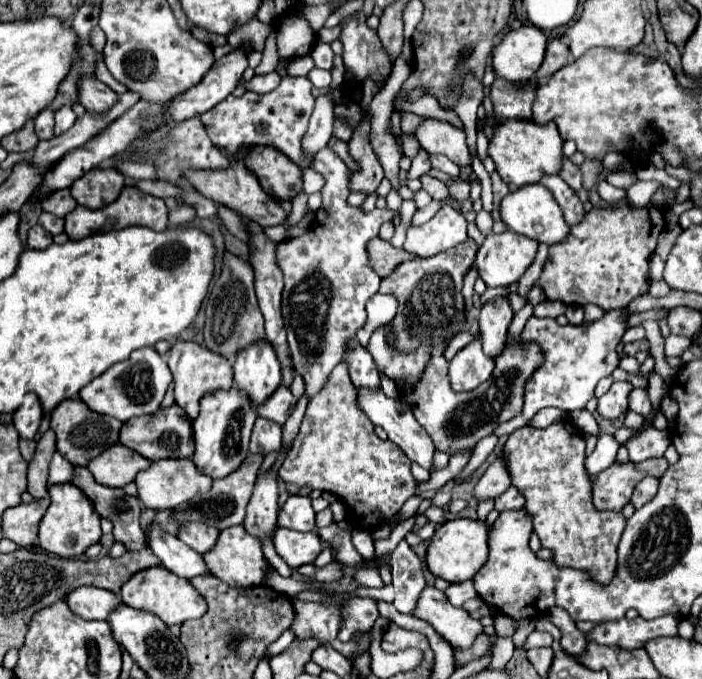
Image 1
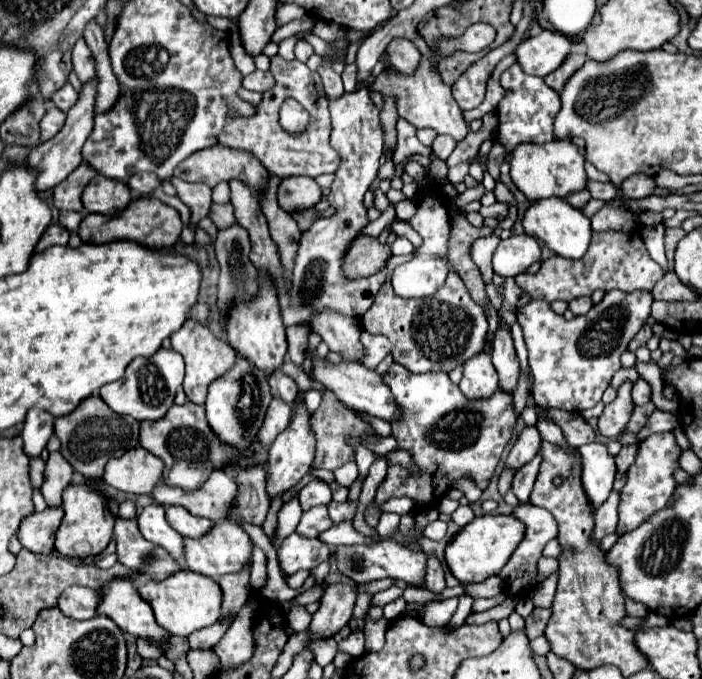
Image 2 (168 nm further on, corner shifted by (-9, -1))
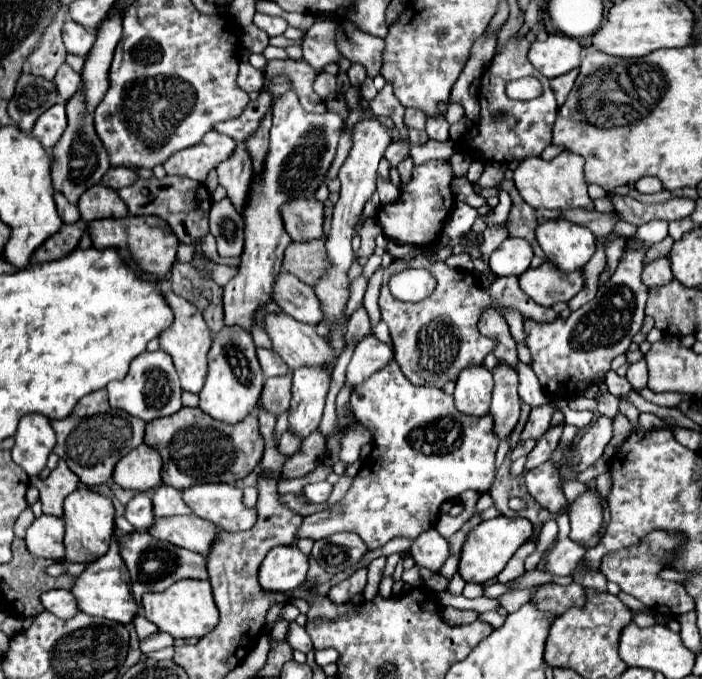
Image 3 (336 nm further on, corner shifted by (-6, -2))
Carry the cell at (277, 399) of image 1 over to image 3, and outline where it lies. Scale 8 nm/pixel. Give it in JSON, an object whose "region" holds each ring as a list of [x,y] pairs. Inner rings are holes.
{"region":[[[258,347],[258,361],[262,365],[262,373],[264,373],[266,379],[288,373],[286,363],[282,363],[282,357],[276,355],[272,349],[260,349]]]}

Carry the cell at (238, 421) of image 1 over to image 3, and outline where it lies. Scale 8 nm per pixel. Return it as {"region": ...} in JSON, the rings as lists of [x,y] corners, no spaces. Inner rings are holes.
{"region":[[[224,325],[220,333],[214,335],[212,347],[208,351],[208,375],[200,391],[200,409],[224,423],[238,423],[254,411],[262,387],[264,377],[256,359],[252,335],[248,331],[242,331],[242,327]]]}

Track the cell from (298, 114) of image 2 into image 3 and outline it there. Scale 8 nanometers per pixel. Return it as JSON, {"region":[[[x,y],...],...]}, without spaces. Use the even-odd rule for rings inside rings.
{"region":[[[294,91],[284,93],[274,103],[274,119],[270,129],[270,145],[262,171],[254,175],[250,185],[250,207],[242,213],[244,219],[244,253],[242,263],[234,279],[224,287],[224,323],[240,325],[252,331],[252,323],[258,319],[254,311],[260,303],[270,301],[274,279],[280,273],[284,249],[290,245],[290,235],[284,229],[280,207],[298,197],[314,197],[316,189],[326,183],[328,169],[334,161],[338,137],[344,127],[344,119],[326,109],[324,113],[306,111]]]}

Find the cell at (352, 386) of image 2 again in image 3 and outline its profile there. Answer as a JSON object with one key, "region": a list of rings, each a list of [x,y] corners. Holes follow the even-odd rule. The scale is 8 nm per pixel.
{"region":[[[268,313],[264,317],[264,329],[272,339],[272,349],[290,369],[304,365],[326,367],[334,359],[332,349],[316,333],[316,327],[298,323],[286,313]]]}

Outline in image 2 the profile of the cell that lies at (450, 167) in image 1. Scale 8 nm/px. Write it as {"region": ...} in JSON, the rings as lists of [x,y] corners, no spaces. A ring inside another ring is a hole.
{"region":[[[437,136],[431,148],[433,148],[433,152],[435,152],[441,160],[447,160],[449,154],[453,152],[453,148],[455,148],[455,140],[449,138],[449,136]]]}

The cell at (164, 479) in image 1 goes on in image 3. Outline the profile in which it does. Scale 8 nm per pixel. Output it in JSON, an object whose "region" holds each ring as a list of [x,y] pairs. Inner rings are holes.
{"region":[[[204,483],[204,485],[194,485],[184,491],[184,503],[190,505],[190,509],[202,517],[212,521],[216,527],[222,527],[224,531],[246,531],[254,527],[258,519],[256,507],[250,509],[242,503],[242,491],[234,485],[228,483]]]}

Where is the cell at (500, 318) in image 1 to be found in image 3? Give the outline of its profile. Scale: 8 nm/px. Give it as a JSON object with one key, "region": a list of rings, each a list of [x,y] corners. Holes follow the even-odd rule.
{"region":[[[498,363],[494,371],[494,393],[490,415],[494,419],[494,435],[498,441],[506,441],[520,417],[518,375],[508,365]]]}

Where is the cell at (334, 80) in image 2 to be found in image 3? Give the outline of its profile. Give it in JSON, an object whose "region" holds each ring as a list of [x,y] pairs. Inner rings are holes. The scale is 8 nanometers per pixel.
{"region":[[[316,21],[302,39],[304,59],[320,73],[324,65],[334,63],[340,59],[340,51],[336,49],[336,35],[338,25],[332,21]]]}

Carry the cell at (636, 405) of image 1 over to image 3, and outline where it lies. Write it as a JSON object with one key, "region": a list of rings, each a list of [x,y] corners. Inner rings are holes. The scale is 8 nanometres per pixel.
{"region":[[[640,359],[638,363],[630,365],[628,373],[626,373],[628,383],[638,389],[638,387],[646,387],[646,379],[648,379],[648,369],[646,369],[646,359]]]}

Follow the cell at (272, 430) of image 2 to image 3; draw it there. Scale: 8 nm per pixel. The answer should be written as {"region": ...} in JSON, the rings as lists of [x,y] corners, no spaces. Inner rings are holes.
{"region":[[[290,375],[270,377],[264,383],[262,405],[274,415],[280,415],[290,407]]]}

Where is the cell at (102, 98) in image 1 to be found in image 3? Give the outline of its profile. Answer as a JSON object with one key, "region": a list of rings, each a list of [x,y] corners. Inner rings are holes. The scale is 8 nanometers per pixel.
{"region":[[[68,19],[62,27],[62,39],[64,39],[68,53],[84,57],[86,51],[90,51],[90,47],[94,45],[94,31],[88,31],[86,27]]]}

